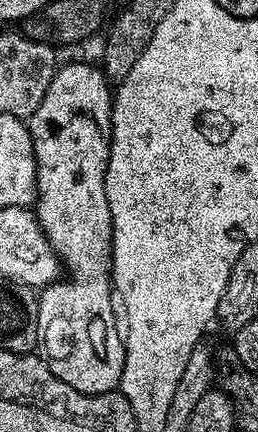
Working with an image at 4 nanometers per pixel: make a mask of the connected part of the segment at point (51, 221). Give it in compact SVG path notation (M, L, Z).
M69 63L58 66L51 85L47 85L47 93L43 93L43 101L39 101L39 109L27 120L27 126L33 138L33 148L37 158L37 197L35 200L35 214L47 241L53 246L53 252L61 260L64 270L69 271L73 280L70 283L58 281L49 284L40 292L37 299L37 341L39 344L40 358L71 389L79 389L82 395L108 395L116 392L121 385L121 374L125 364L125 341L119 330L119 319L113 316L115 303L111 298L111 279L113 269L113 226L111 225L111 209L107 205L107 193L105 192L105 174L107 173L107 161L109 160L109 137L113 133L113 96L110 80L100 66L92 67L89 63Z

